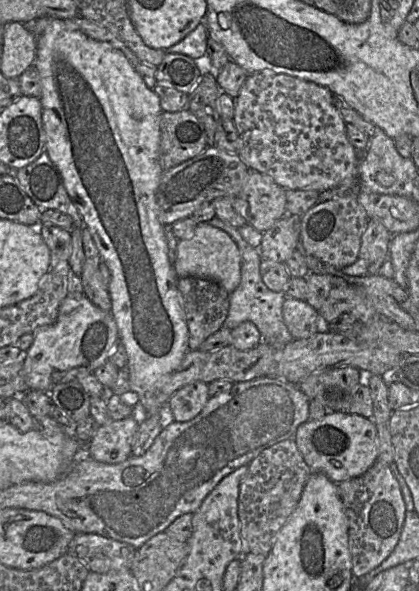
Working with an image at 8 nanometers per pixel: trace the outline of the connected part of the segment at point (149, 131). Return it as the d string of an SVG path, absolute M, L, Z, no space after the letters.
M43 17L26 22L26 28L36 37L36 57L34 66L36 67L41 83L40 102L42 105L42 125L46 136L45 151L47 151L51 161L60 172L65 189L73 204L79 211L84 226L86 226L98 248L101 261L104 262L111 273L108 291L111 299L111 314L116 322L119 342L124 345L127 354L127 368L129 373L130 389L139 396L139 403L133 407L132 416L138 424L143 419L150 416L142 405L143 393L158 391L166 379L179 367L188 346L188 327L183 309L183 299L177 288L178 276L174 267L168 259L168 246L164 233L164 225L158 218L158 204L156 192L164 172L160 163L160 142L161 142L161 115L159 96L153 89L147 87L142 77L138 74L125 55L112 47L107 42L93 40L80 31L69 29L63 20L52 17Z

